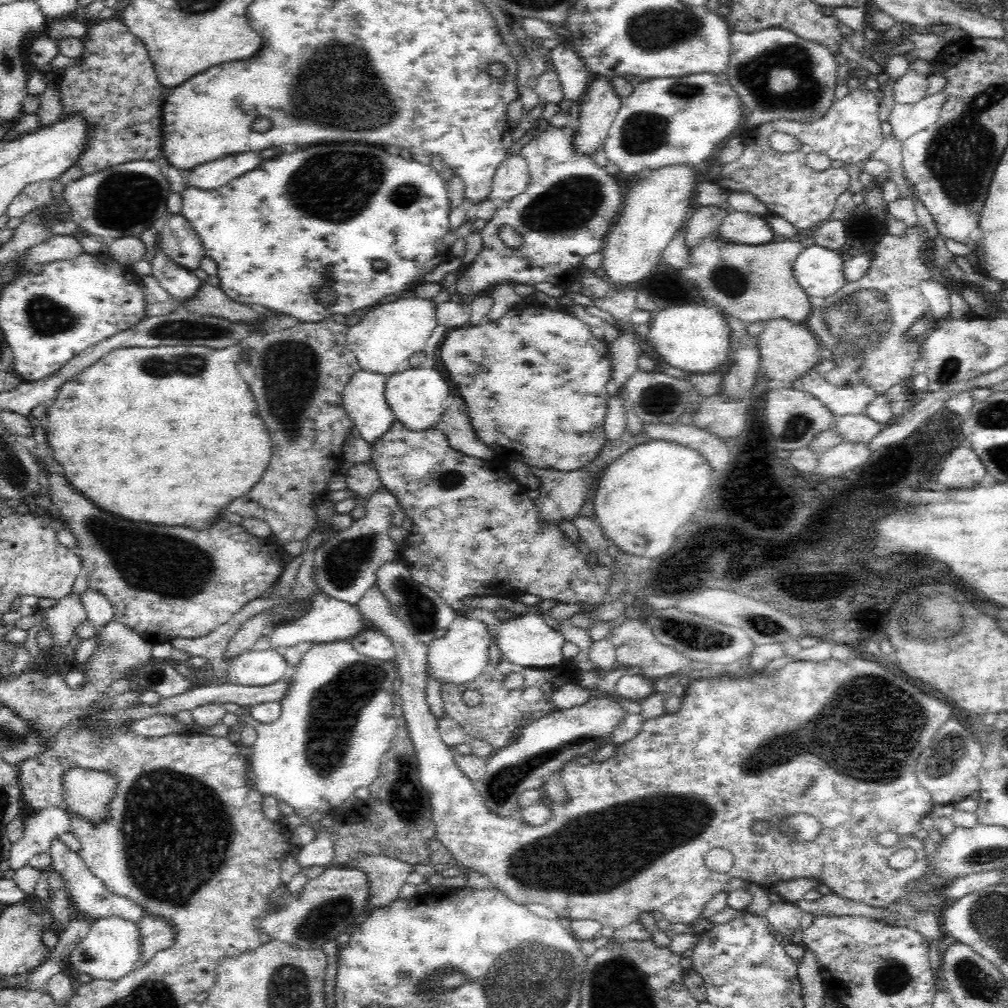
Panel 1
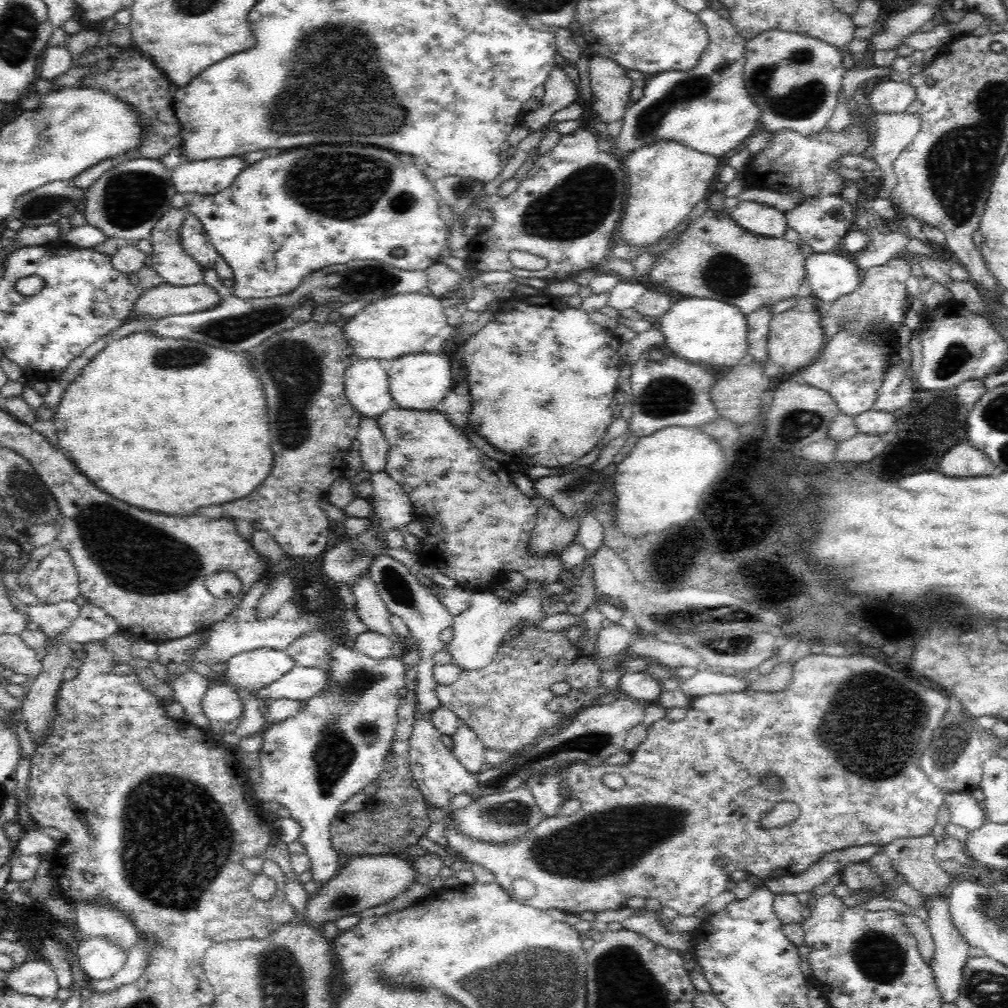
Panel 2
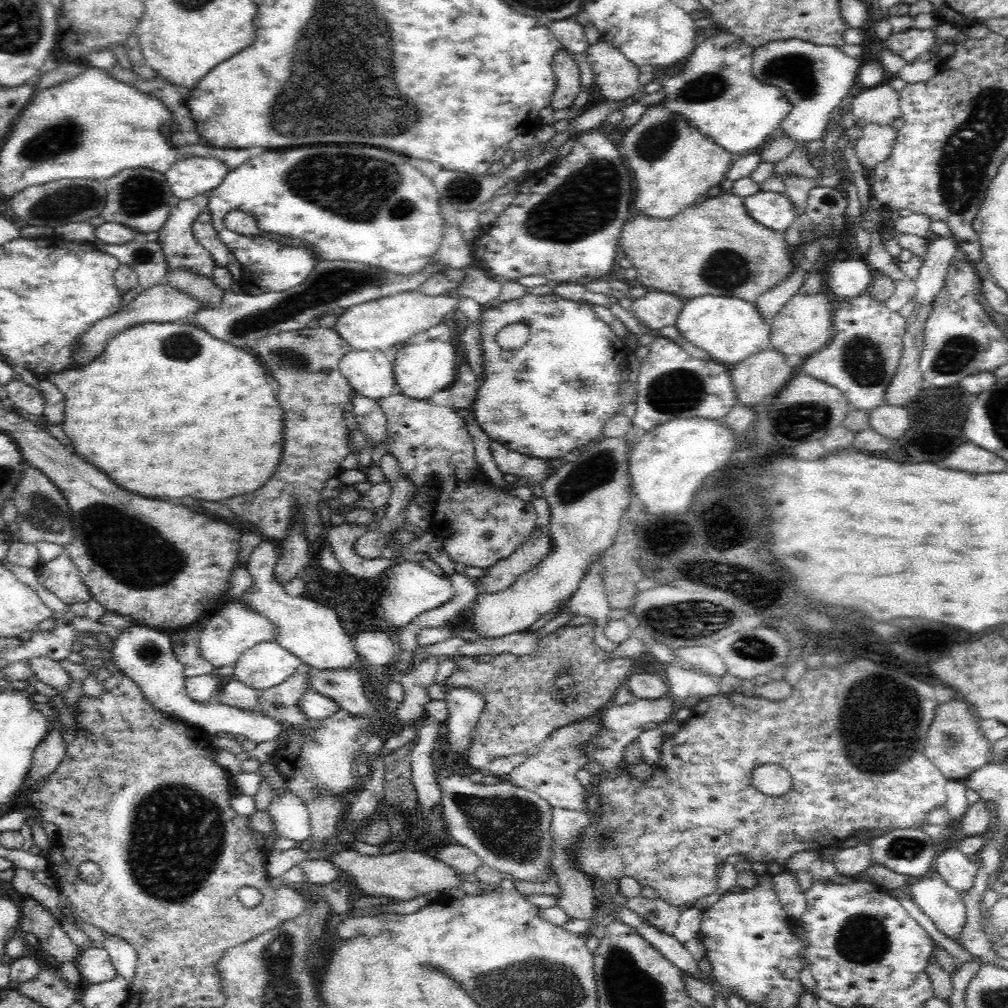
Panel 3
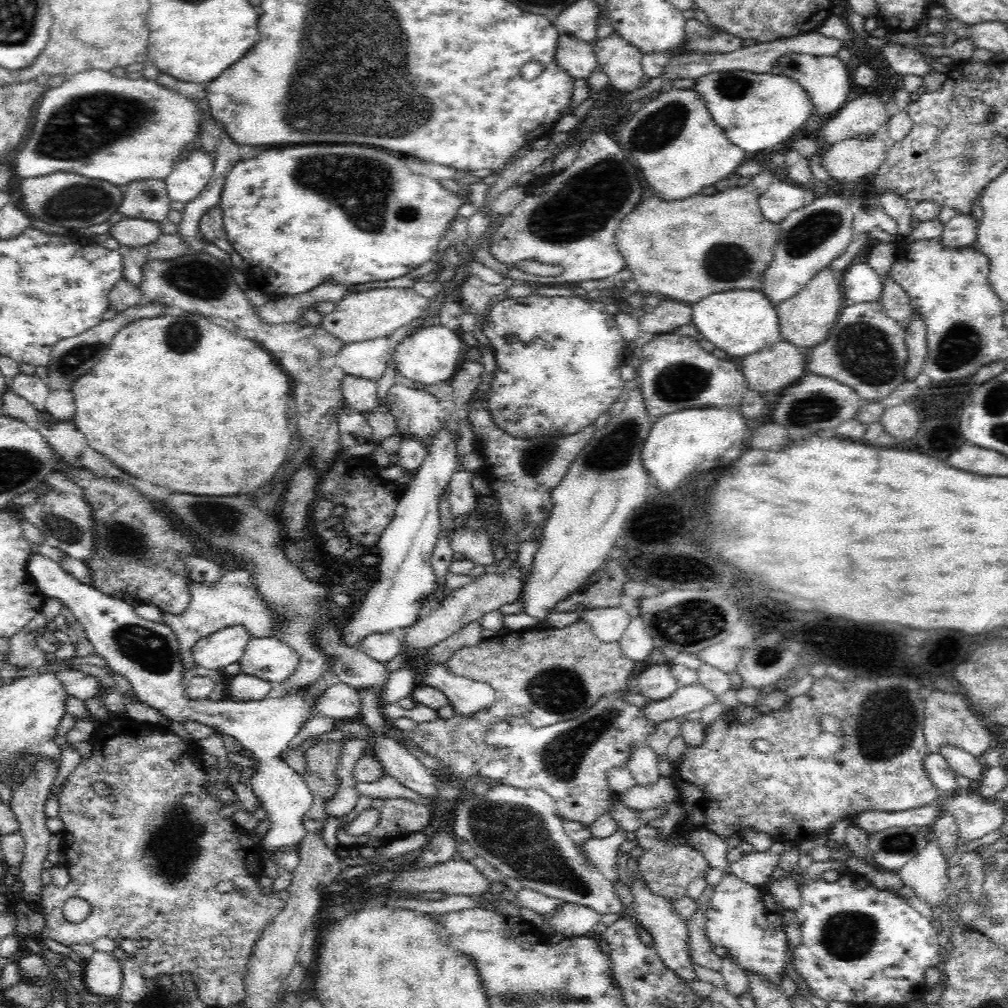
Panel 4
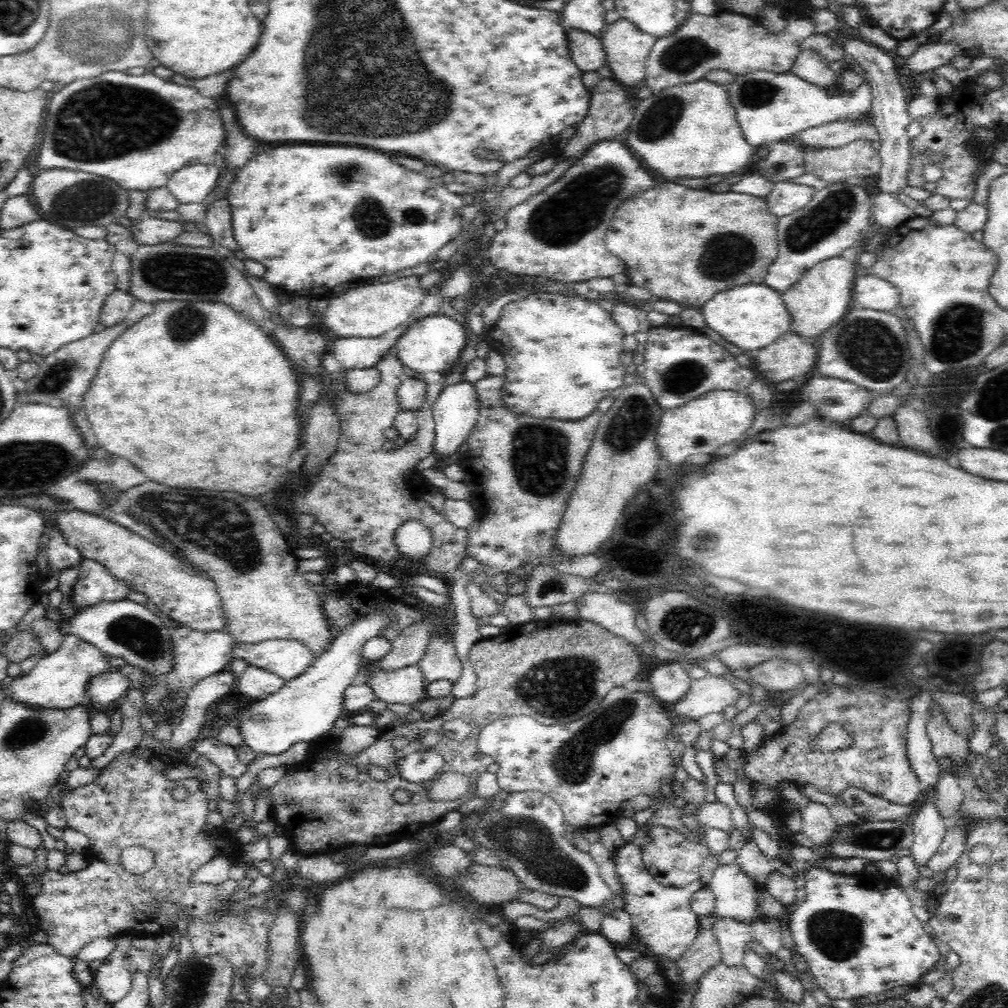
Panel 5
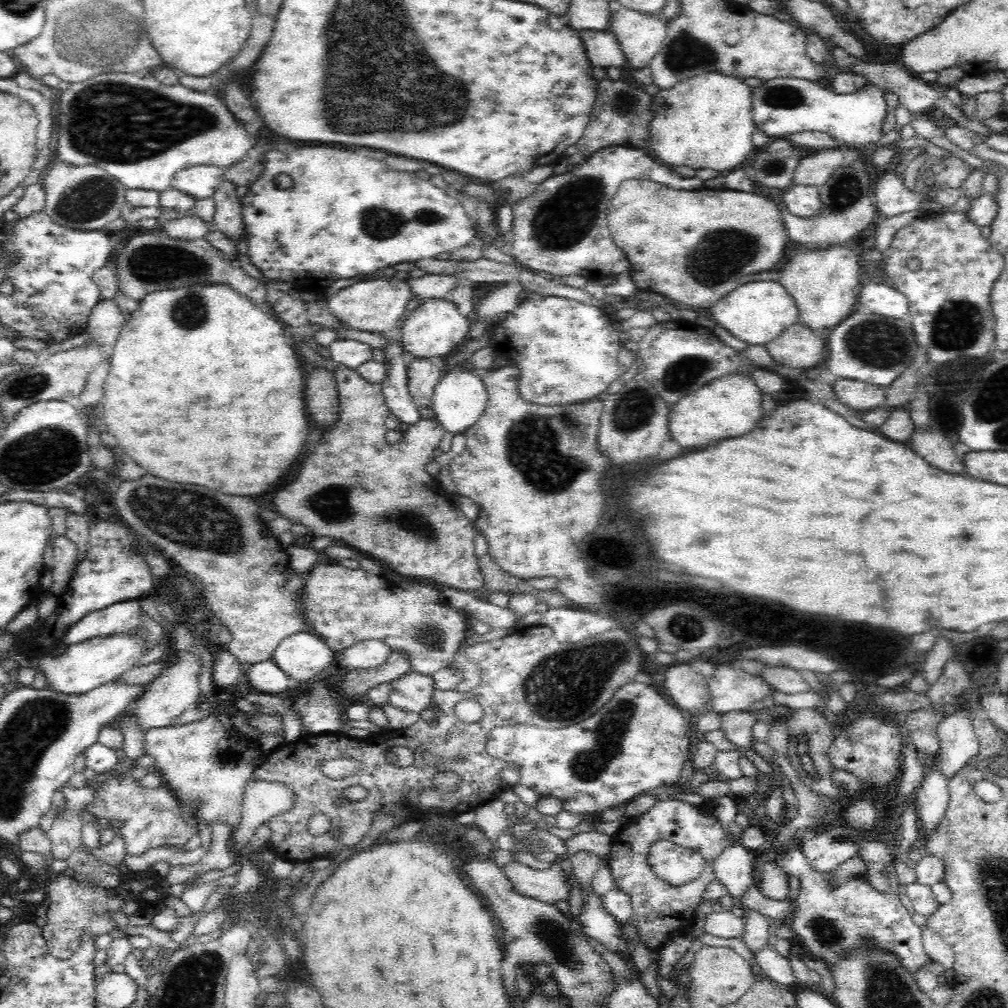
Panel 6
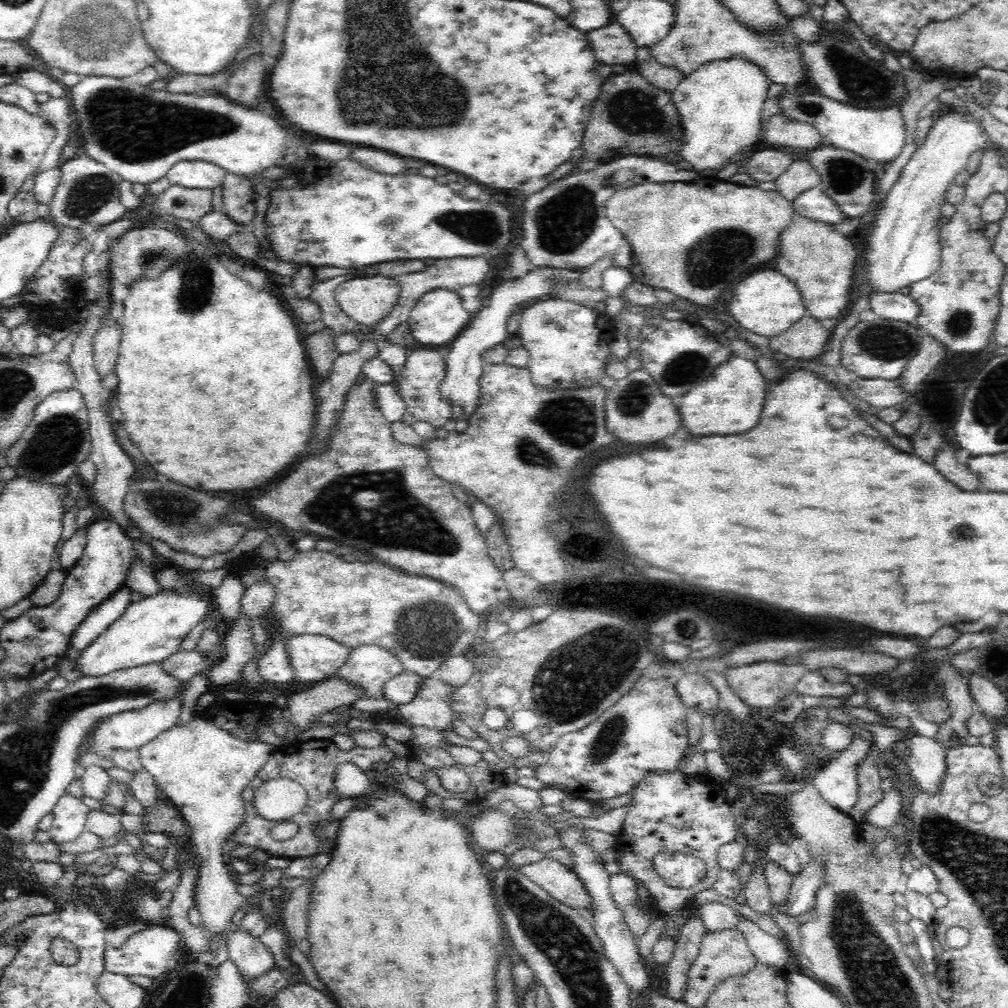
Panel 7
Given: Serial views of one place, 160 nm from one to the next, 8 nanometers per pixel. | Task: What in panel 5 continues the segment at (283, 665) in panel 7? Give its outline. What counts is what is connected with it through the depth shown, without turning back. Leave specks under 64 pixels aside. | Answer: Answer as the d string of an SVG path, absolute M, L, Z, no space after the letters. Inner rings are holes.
M248 665L246 672L238 679L238 694L258 701L270 697L270 694L276 694L285 684L285 680L278 674L252 665Z

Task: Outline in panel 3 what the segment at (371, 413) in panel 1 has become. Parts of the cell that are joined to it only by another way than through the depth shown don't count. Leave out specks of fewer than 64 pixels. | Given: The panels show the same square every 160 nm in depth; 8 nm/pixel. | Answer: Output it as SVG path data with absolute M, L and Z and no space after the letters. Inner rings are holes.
M352 349L340 359L339 369L354 392L376 400L394 394L392 386L396 381L389 353Z

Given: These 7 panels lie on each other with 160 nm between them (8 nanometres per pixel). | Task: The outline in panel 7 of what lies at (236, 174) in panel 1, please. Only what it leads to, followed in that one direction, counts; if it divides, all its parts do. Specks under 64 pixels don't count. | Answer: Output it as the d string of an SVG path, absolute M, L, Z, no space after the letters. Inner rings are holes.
M182 160L182 162L176 162L176 165L170 168L167 178L171 184L185 188L213 190L223 184L226 174L226 170L212 162Z

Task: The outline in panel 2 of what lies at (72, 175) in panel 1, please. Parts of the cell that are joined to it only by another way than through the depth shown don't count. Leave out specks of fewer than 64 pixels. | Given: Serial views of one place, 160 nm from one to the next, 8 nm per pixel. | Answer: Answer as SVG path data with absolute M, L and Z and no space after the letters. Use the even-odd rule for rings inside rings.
M130 51L129 57L112 58L113 67L108 71L96 71L88 73L82 80L80 87L90 86L98 89L104 89L118 99L132 105L140 113L140 123L142 123L142 135L144 135L144 144L134 150L134 153L125 153L116 160L110 159L110 162L102 162L100 165L92 166L83 174L74 178L73 184L77 188L90 189L96 180L108 172L112 166L120 162L128 162L136 158L148 158L160 160L168 154L173 148L182 147L182 135L180 132L180 121L174 113L174 87L167 76L153 63L148 56L142 53Z

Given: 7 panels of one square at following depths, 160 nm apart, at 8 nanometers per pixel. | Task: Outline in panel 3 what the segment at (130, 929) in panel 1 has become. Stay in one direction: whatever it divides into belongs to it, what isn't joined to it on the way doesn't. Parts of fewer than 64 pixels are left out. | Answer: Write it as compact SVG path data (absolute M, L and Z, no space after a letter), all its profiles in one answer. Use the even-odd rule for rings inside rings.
M89 947L81 950L76 960L76 968L88 984L108 982L117 975L117 970L104 947Z

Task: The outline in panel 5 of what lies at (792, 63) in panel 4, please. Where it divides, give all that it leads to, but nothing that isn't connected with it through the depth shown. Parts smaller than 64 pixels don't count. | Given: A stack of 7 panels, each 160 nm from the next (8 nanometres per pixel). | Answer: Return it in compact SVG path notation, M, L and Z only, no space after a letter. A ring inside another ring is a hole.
M814 49L803 50L798 54L796 62L789 72L827 89L836 84L836 76L839 73L829 68L828 64L829 61L818 51Z

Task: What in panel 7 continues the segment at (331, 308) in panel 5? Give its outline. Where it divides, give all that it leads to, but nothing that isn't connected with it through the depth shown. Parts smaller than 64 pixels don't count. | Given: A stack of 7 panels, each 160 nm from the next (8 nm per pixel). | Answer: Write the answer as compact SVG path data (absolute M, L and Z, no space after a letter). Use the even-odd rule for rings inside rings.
M356 275L338 286L335 299L348 318L372 325L393 309L400 293L397 277Z

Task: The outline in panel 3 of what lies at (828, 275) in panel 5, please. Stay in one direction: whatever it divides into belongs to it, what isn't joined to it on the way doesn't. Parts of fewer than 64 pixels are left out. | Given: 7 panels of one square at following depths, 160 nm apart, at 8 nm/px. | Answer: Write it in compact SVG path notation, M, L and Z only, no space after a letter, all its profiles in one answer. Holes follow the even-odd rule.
M823 289L818 294L794 296L770 322L770 347L784 356L799 354L806 358L825 347L833 333L833 312L830 296Z

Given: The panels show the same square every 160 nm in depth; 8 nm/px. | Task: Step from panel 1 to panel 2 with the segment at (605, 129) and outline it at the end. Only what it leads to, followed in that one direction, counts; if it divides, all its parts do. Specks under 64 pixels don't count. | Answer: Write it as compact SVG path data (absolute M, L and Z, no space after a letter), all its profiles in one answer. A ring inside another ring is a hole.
M598 53L590 55L588 68L593 112L607 124L622 119L633 88L628 70Z

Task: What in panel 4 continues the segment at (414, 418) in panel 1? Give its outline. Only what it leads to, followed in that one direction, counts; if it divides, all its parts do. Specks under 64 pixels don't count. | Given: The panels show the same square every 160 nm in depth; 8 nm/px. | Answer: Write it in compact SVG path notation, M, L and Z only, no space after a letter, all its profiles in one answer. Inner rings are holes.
M434 324L423 326L405 336L396 347L393 360L402 376L422 384L435 385L436 382L447 382L456 374L459 365L468 356L468 350L459 331L450 327Z

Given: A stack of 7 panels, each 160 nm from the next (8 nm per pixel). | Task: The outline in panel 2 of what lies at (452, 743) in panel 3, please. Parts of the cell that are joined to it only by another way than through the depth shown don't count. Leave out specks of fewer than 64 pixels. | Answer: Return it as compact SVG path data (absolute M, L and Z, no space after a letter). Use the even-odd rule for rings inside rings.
M464 721L460 722L451 738L453 755L470 773L477 775L486 769L484 745Z

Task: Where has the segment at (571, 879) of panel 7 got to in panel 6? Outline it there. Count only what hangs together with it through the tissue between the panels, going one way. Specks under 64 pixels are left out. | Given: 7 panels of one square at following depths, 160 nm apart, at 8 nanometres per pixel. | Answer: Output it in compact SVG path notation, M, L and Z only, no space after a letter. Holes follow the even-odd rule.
M567 854L559 856L550 868L543 870L516 861L502 866L502 871L514 883L514 889L518 893L554 904L560 900L567 901L570 896L571 887L560 866L565 858Z

